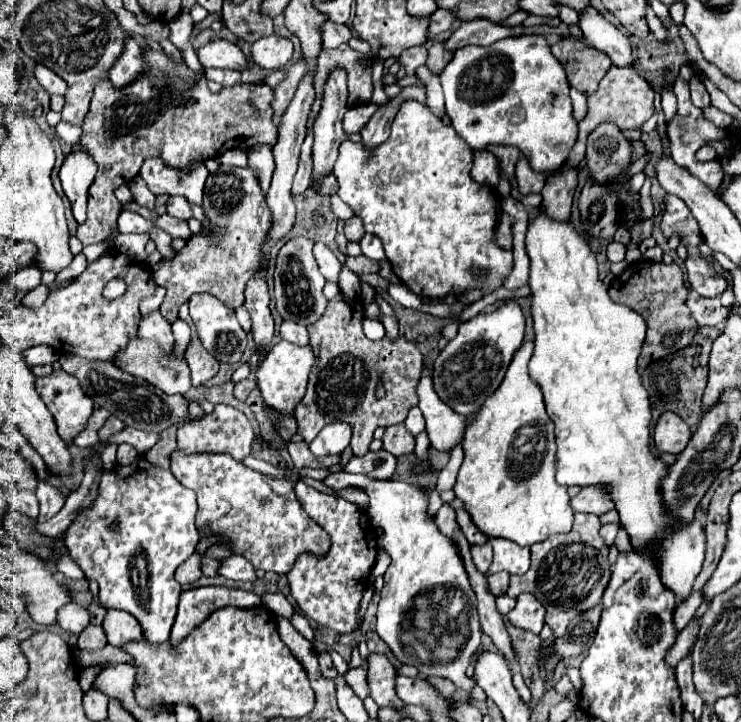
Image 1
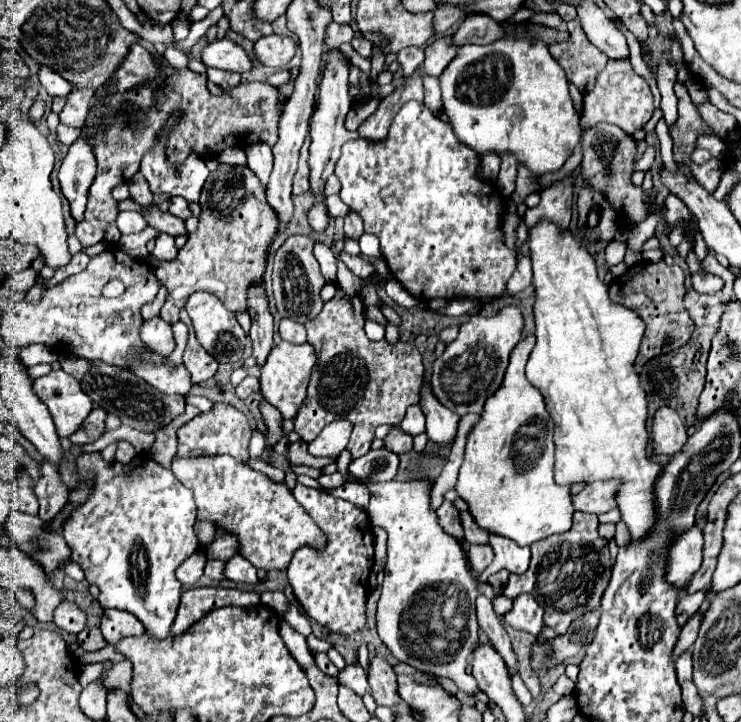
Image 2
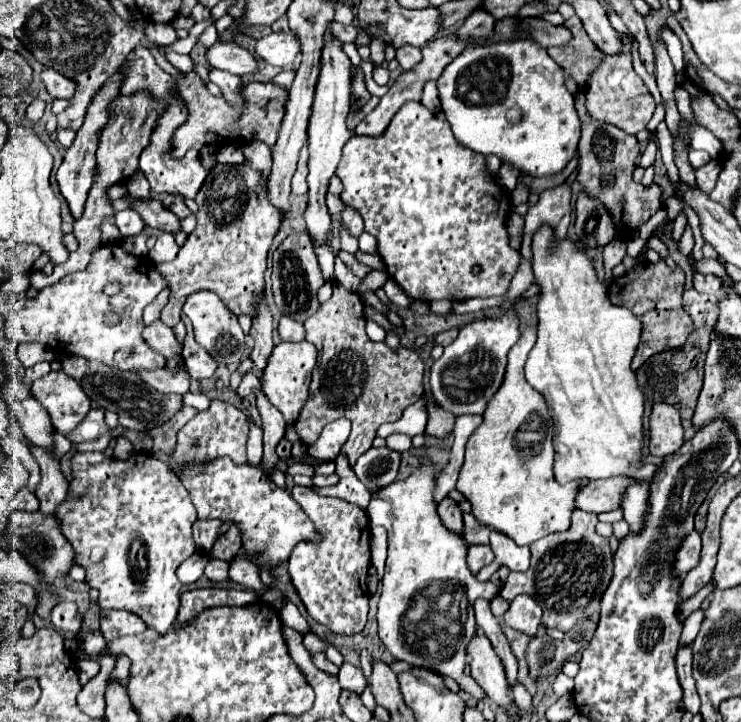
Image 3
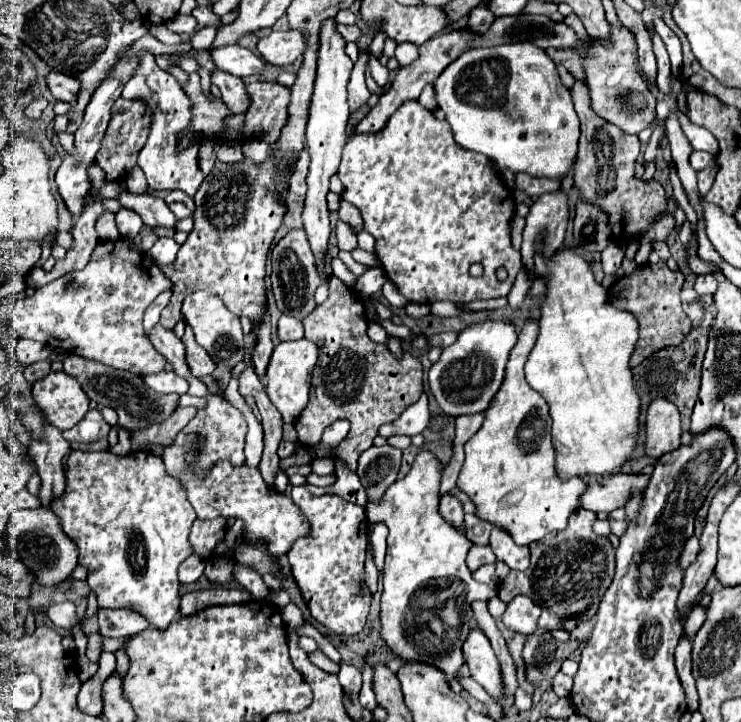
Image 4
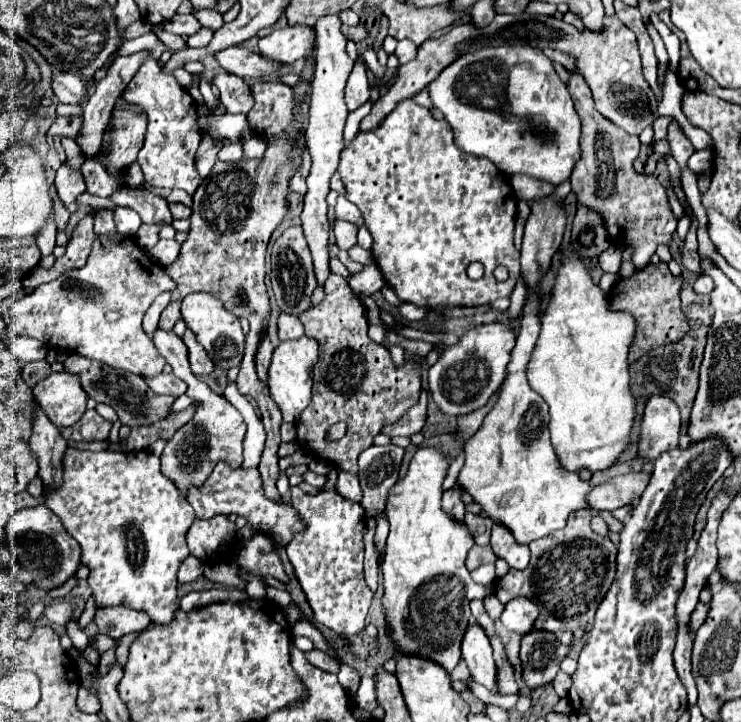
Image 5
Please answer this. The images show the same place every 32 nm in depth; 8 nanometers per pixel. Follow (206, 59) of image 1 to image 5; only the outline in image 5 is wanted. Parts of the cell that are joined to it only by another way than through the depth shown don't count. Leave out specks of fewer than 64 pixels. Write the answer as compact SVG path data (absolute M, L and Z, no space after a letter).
M232 46L232 48L218 52L216 60L220 62L220 66L226 72L236 74L240 78L250 78L250 76L262 78L262 76L270 76L274 72L288 70L286 64L270 60L270 58L256 54L256 52L250 52L250 50L244 50L240 46Z

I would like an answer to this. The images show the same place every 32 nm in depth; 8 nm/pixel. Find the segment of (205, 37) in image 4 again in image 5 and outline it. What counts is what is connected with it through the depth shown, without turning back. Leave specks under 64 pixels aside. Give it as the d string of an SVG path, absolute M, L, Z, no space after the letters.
M202 27L201 30L193 36L190 36L186 43L191 48L203 48L206 47L212 39L214 31Z

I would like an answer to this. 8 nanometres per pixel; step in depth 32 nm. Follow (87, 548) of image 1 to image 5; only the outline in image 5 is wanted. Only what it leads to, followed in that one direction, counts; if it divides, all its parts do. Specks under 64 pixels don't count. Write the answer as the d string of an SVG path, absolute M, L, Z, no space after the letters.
M66 448L62 458L62 482L44 490L44 504L60 516L64 528L82 548L82 564L90 568L88 584L94 592L96 606L128 606L146 610L152 624L166 624L178 610L176 572L184 558L188 558L186 532L194 522L194 508L176 492L172 480L160 472L160 458L152 452L136 456L132 452L114 450L78 450Z

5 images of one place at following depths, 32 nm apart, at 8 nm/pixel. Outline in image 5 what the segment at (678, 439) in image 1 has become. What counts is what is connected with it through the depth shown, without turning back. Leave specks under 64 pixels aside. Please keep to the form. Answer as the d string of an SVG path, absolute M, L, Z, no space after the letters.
M650 396L640 420L638 458L656 460L662 452L678 446L680 410L668 396Z

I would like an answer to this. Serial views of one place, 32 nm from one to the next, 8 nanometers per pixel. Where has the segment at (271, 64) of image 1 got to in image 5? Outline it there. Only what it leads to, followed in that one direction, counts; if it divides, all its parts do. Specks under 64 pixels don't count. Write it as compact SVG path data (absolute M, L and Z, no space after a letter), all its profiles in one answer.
M296 24L286 26L282 30L274 30L272 34L260 38L260 54L272 60L280 60L284 64L292 64L298 58L306 58L314 52L314 32L308 26Z

